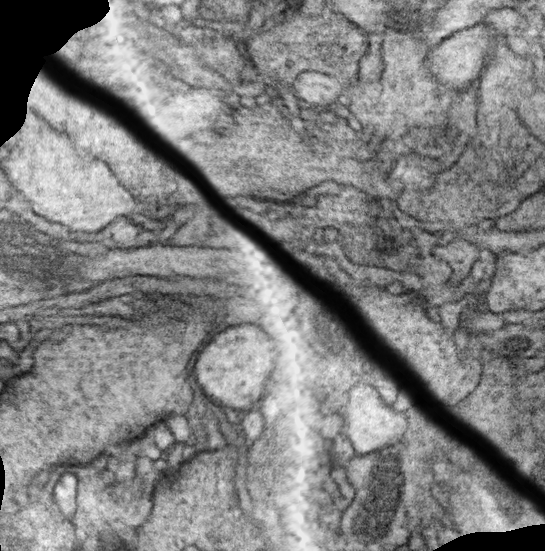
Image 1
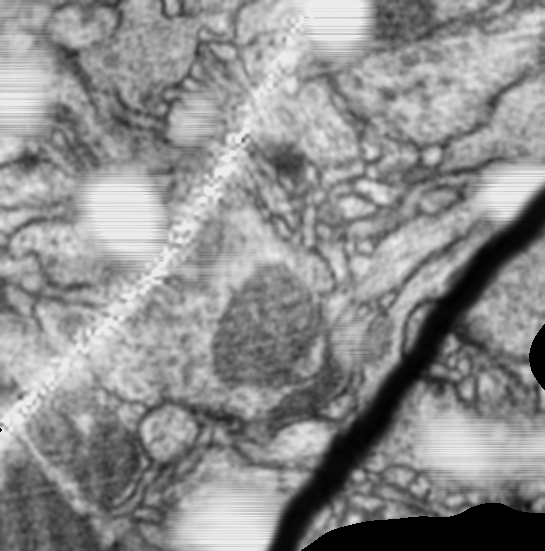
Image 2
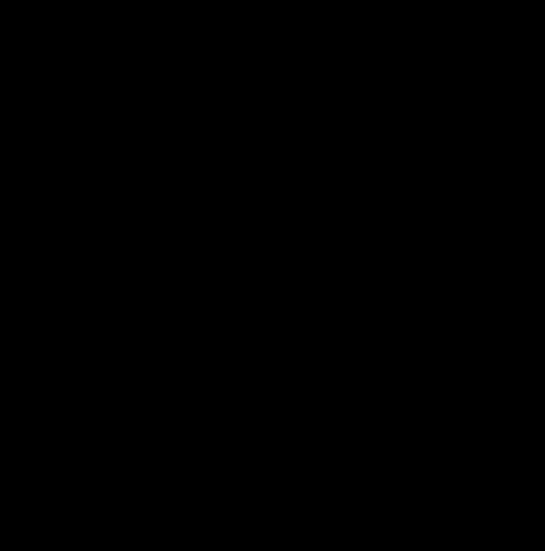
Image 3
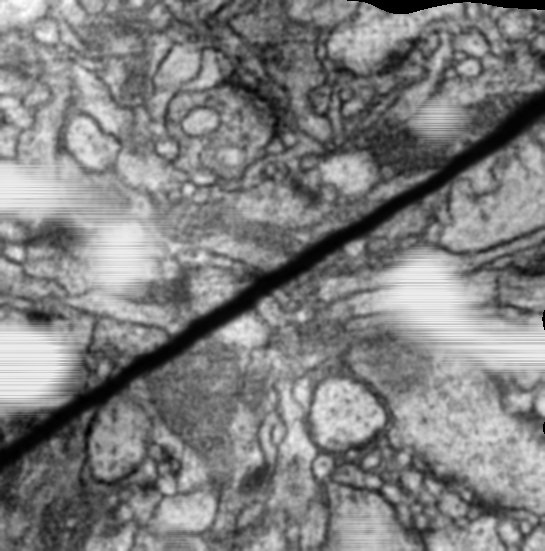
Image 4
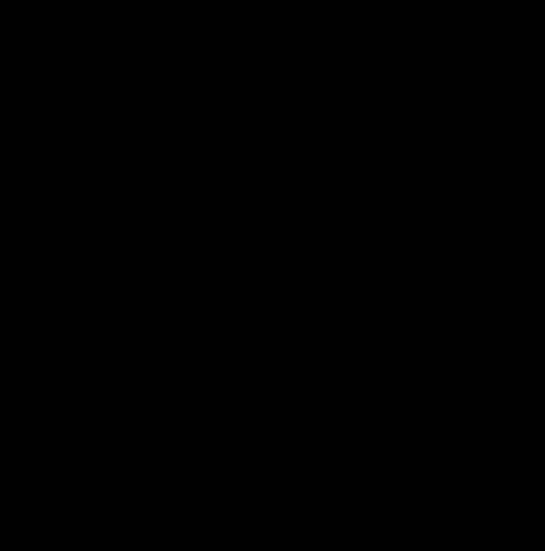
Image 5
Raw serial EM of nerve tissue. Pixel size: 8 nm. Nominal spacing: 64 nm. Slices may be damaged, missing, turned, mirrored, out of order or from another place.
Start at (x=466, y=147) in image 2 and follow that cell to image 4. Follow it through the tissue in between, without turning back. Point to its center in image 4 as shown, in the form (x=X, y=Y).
(x=529, y=178)

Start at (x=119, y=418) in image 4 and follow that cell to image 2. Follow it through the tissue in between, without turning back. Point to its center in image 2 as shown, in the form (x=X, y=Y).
(x=166, y=434)

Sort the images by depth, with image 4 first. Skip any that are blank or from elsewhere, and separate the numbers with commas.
4, 1, 2

